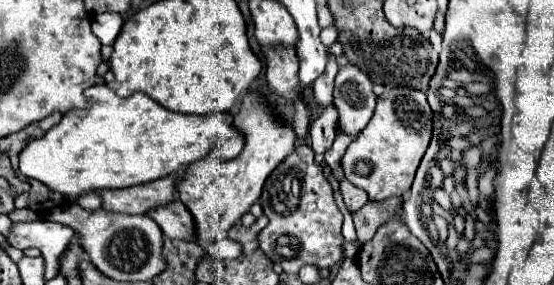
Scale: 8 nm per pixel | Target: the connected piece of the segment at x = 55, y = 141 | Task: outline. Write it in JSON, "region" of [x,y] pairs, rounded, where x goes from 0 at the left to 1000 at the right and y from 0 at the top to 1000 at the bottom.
{"region":[[[195,298],[162,305],[155,326],[170,361],[155,382],[123,389],[112,411],[112,425],[97,439],[79,481],[54,495],[36,530],[36,579],[32,579],[40,614],[79,642],[90,670],[105,670],[130,705],[137,705],[144,684],[159,670],[224,663],[245,642],[282,635],[289,621],[314,607],[321,586],[336,572],[350,572],[372,551],[386,516],[397,516],[401,558],[422,558],[437,530],[440,488],[437,488],[437,467],[422,453],[419,404],[412,432],[412,404],[401,404],[401,396],[383,396],[365,411],[310,396],[256,326],[242,326],[235,347],[220,347]]]}

